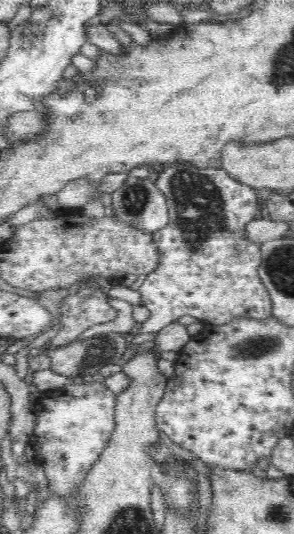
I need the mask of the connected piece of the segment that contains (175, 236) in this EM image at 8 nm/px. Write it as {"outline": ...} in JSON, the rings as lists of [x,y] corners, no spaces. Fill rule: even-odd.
{"outline":[[[183,161],[166,164],[163,171],[159,173],[155,184],[167,200],[169,223],[163,229],[152,233],[153,240],[160,255],[158,266],[151,273],[142,277],[136,285],[137,290],[142,295],[141,304],[150,311],[150,316],[142,322],[139,333],[158,333],[164,326],[168,326],[171,322],[177,322],[177,319],[183,317],[183,315],[191,315],[196,317],[199,321],[209,321],[209,323],[217,325],[225,325],[235,318],[268,320],[273,317],[272,301],[269,292],[258,276],[257,270],[262,260],[260,252],[261,244],[249,240],[249,238],[247,238],[247,230],[245,230],[246,225],[252,222],[253,219],[255,219],[255,215],[257,215],[257,197],[255,196],[255,189],[243,183],[239,183],[223,168],[202,168],[195,165],[193,162]]]}

